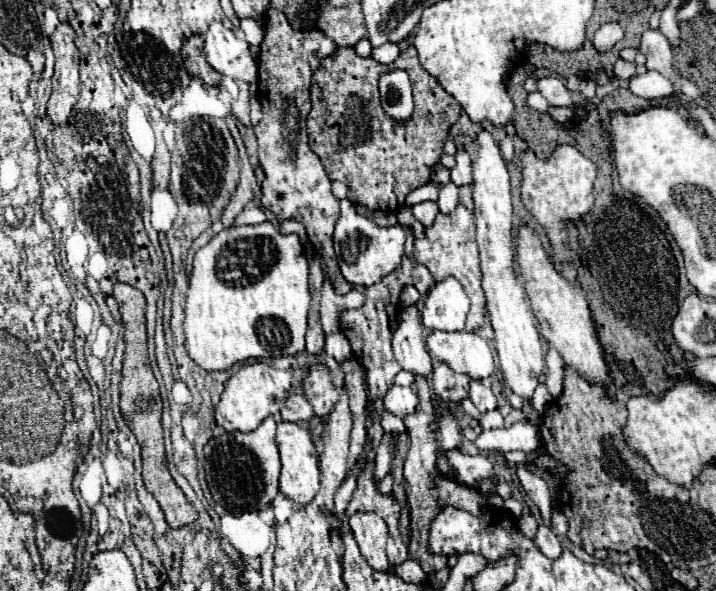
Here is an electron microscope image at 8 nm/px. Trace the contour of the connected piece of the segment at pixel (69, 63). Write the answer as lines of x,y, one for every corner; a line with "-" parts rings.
59,24
49,40
55,52
55,74
47,116
53,124
65,124
71,108
79,100
79,52
73,42
75,30
69,24

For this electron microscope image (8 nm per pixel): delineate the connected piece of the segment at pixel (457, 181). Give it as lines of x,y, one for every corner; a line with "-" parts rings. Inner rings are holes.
457,150
455,154
457,166
451,170
451,182
455,186
469,186
471,184
471,158
465,150

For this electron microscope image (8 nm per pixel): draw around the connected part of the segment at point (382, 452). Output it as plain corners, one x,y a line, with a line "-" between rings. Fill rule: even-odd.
385,434
379,448
377,448
377,456
375,456
375,468
373,468
373,478
375,482
381,482
391,468
391,460
393,460
393,448
391,448
393,436

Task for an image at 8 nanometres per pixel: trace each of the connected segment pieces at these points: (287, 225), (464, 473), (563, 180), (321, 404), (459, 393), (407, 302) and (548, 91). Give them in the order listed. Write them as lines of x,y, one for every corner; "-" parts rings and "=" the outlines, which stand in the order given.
287,220
287,222
283,222
283,224
279,226
279,232
283,232
283,234
297,234
299,240
301,240
301,244
307,242
305,228
303,228
299,222
295,222
295,220
=
453,448
453,450
441,450
441,456
453,468
451,478
463,486
477,488
481,480
493,478
493,464
481,454
469,456
469,454
463,454
459,448
=
559,146
553,156
545,162
537,160
533,152
525,152
521,156
523,162
523,184
521,184
521,200
525,208
535,216
535,220
547,230
547,236
555,248
557,260
571,260
571,252
565,242
565,222
579,220
593,206
593,182
595,182
595,164
587,160
573,146
=
327,364
309,366
307,377
303,380
303,389
318,417
327,415
339,398
=
439,364
431,374
431,390
441,404
459,406
467,398
469,378
453,372
447,364
=
406,286
400,295
400,302
404,307
416,304
420,298
420,293
414,286
=
541,78
539,80
539,92
553,106
563,106
563,108
571,108
573,106
571,94
569,94
569,90
565,88
565,84
559,78

